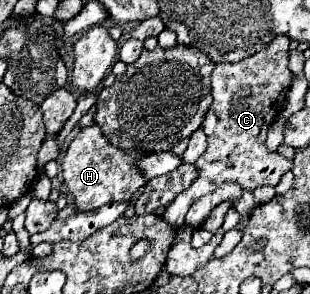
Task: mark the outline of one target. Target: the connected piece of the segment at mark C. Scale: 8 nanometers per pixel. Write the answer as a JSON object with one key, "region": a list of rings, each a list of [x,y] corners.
{"region":[[[280,35],[252,57],[238,63],[216,65],[212,73],[212,103],[202,123],[208,137],[208,147],[194,163],[200,169],[198,179],[186,191],[182,191],[162,215],[170,229],[176,231],[182,227],[190,205],[202,195],[212,193],[224,181],[236,181],[242,185],[242,189],[256,189],[262,185],[278,185],[280,177],[292,169],[290,159],[268,151],[264,145],[266,133],[284,107],[286,93],[292,83],[292,73],[288,69],[288,45],[290,39]]]}

